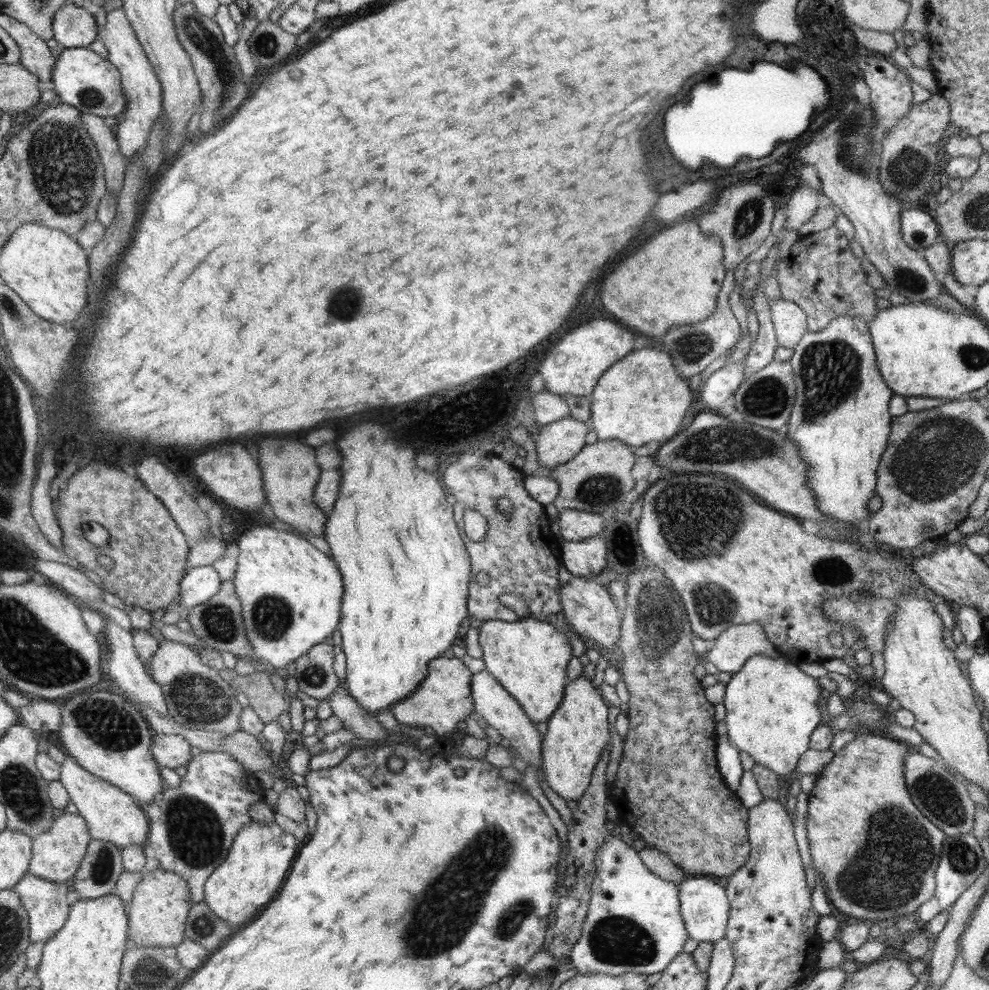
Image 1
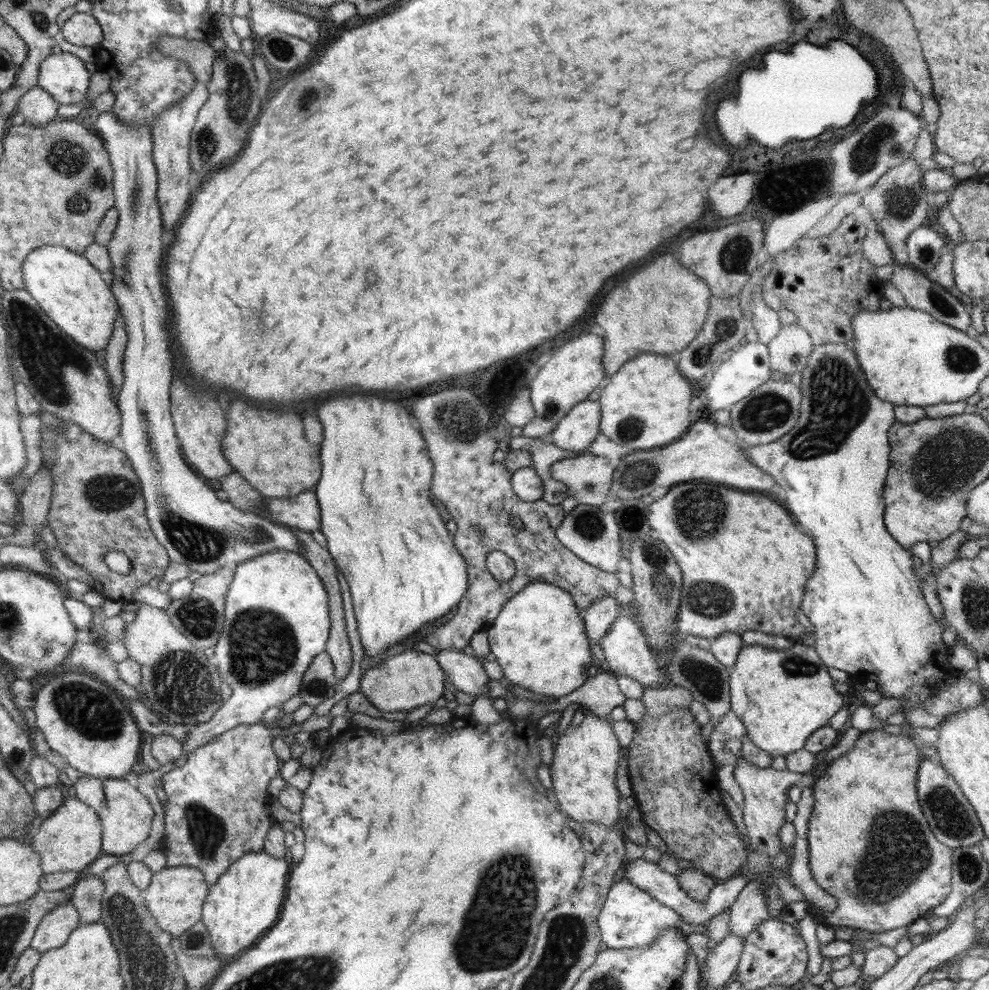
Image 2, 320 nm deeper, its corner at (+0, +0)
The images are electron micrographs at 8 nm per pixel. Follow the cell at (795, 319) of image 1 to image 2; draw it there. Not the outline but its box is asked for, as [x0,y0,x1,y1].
[767,324,815,378]

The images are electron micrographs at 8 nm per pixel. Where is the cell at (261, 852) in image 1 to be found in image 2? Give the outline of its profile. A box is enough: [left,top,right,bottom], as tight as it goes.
[201,849,289,961]

